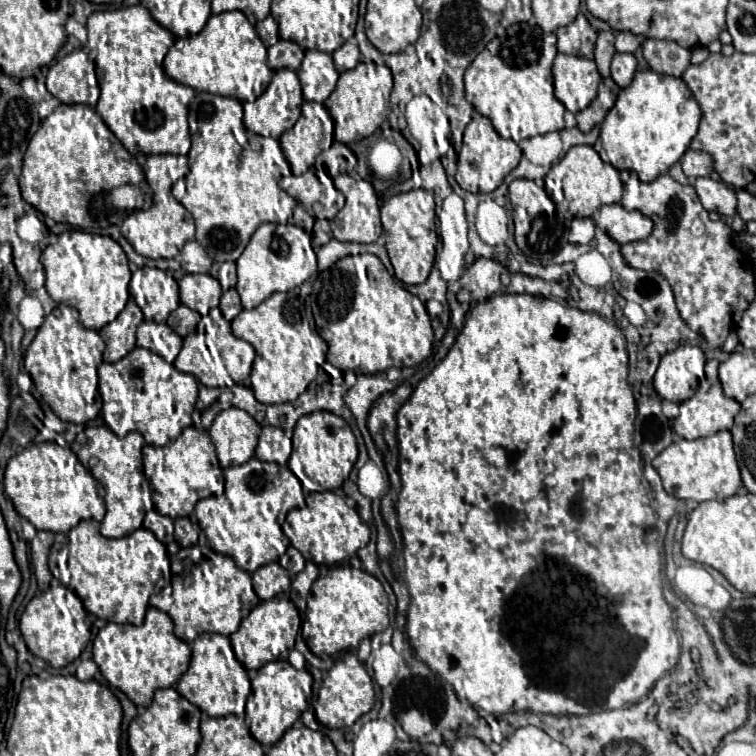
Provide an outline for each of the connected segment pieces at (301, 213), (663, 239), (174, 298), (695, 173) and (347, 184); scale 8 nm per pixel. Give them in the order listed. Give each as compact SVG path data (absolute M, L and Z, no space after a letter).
M298 204L293 211L291 223L300 226L308 234L311 234L315 219L311 217L305 210L303 210L301 205Z
M631 172L625 182L621 206L639 210L655 222L653 234L647 240L621 246L625 264L665 276L675 294L681 318L691 330L705 336L711 348L721 348L727 334L739 326L739 318L751 304L751 298L755 298L755 274L749 254L735 248L729 238L729 226L723 220L713 222L709 218L695 188L679 184L669 174L661 174L653 182L641 182Z
M143 266L133 272L129 292L143 310L145 320L151 322L165 322L167 316L179 306L179 288L175 278L159 268Z
M691 148L681 158L681 164L683 164L683 172L687 178L709 176L713 170L713 158L707 152L697 152Z
M339 174L335 178L335 188L343 192L345 206L331 220L333 236L341 242L375 242L383 228L379 220L379 200L373 186L349 174Z

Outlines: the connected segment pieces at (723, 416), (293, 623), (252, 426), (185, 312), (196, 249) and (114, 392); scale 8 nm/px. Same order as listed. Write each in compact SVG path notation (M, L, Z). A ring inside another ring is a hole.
M709 360L705 364L705 382L697 388L693 398L689 398L681 404L681 412L673 422L673 430L685 440L695 440L695 438L711 436L721 430L731 430L733 418L741 410L739 402L735 402L733 398L725 398L721 386L719 386L719 378L717 378L717 366L719 366L719 360Z
M271 598L267 602L261 602L247 618L243 618L239 630L229 636L231 648L235 652L235 658L247 668L247 670L257 670L267 662L273 660L285 660L287 652L295 644L295 636L301 628L301 618L293 602L283 600L283 598Z
M227 408L217 414L209 428L211 442L223 468L245 464L253 458L261 426L241 408Z
M181 304L181 306L169 316L167 324L169 324L181 338L185 338L187 334L195 332L199 320L201 320L199 312L195 312L195 310L191 310L191 308L187 308L187 306Z
M189 240L185 246L183 246L183 250L181 250L181 254L177 256L177 260L179 260L179 264L181 264L181 268L185 270L185 272L201 272L201 274L205 274L205 272L209 272L209 268L211 268L211 264L213 264L213 260L207 256L207 252L195 242L195 240Z
M135 348L119 362L99 366L99 394L103 398L103 420L111 432L123 438L127 432L141 432L147 444L165 446L191 426L191 414L197 402L197 380L191 374L175 370L147 348Z

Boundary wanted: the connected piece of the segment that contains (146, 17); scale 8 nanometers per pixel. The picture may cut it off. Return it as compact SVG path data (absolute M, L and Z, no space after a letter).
M139 4L93 12L87 20L85 50L95 64L101 88L97 114L135 158L149 154L187 154L191 136L187 108L195 90L177 84L163 72L163 58L173 46L175 36L159 26L149 10Z

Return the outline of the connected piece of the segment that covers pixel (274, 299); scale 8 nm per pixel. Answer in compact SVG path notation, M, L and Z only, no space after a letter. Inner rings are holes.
M301 288L285 294L273 294L257 308L243 310L231 322L231 328L237 338L247 340L257 352L251 370L251 388L255 398L263 404L297 400L325 362L327 344L315 330L315 322L307 306L307 294L303 294Z

